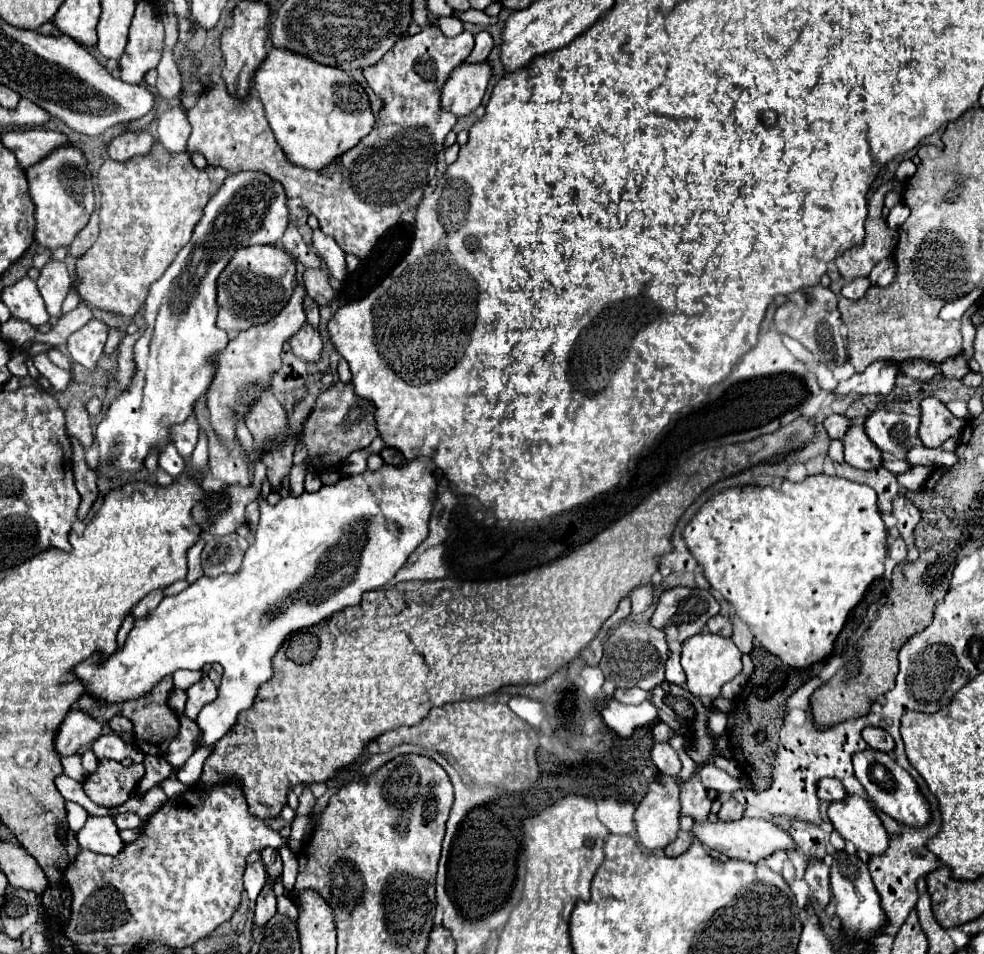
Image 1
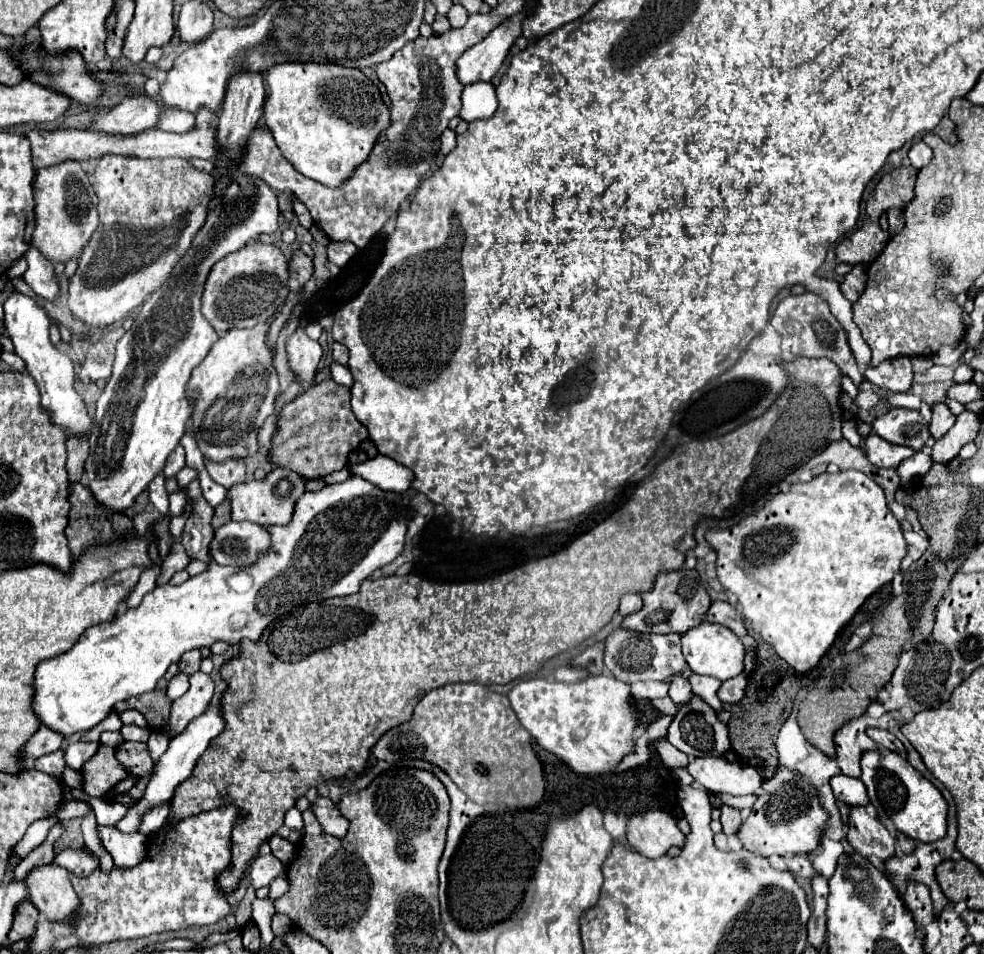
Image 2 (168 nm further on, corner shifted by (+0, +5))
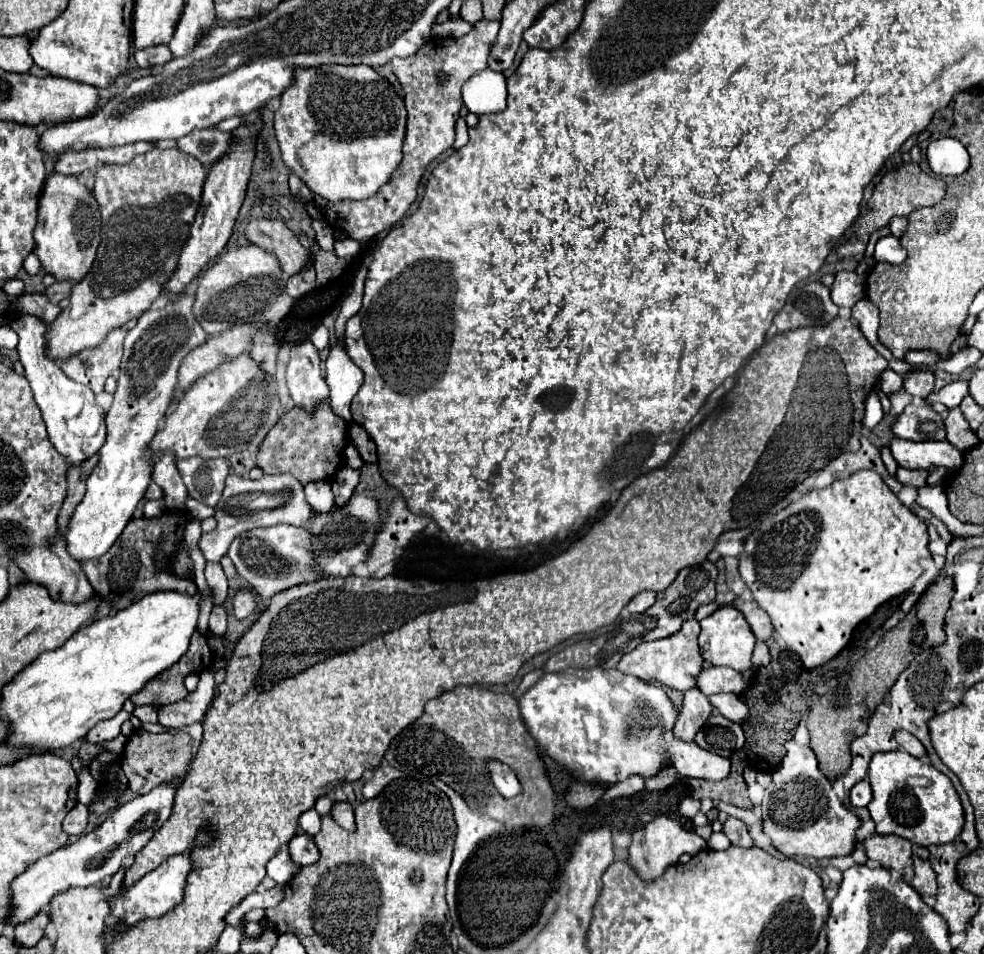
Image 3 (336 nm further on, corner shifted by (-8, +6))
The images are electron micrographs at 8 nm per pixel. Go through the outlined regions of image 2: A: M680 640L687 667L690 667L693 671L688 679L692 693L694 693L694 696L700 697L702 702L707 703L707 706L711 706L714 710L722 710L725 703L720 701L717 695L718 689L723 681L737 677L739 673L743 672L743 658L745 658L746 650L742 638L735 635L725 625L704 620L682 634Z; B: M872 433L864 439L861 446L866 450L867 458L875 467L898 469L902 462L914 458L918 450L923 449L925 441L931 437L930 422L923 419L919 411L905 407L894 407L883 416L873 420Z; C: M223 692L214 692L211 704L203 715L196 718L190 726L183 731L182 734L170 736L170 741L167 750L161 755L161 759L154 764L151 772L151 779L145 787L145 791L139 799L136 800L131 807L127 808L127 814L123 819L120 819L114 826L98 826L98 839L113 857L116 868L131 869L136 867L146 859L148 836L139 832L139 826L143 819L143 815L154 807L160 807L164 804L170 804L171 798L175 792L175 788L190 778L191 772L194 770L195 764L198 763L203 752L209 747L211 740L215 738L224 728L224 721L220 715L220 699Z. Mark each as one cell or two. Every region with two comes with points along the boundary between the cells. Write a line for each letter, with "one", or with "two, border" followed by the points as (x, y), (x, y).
A: two, border (692, 673), (709, 674), (721, 682)
B: two, border (872, 432), (875, 432), (889, 442), (910, 446), (917, 450)
C: two, border (114, 826), (123, 833), (138, 832)

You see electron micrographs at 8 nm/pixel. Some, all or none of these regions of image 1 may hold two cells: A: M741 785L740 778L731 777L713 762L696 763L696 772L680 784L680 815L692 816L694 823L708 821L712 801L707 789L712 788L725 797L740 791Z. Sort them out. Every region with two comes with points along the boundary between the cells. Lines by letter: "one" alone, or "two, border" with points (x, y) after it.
A: two, border (707, 763), (699, 771), (700, 782), (706, 789)

